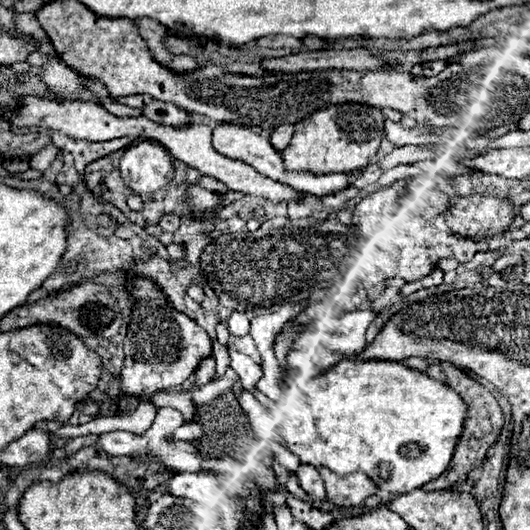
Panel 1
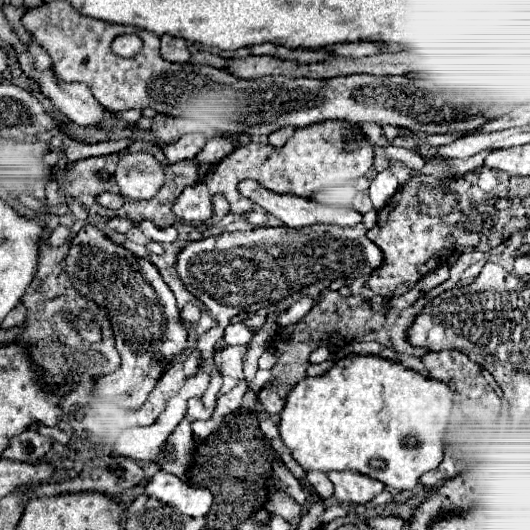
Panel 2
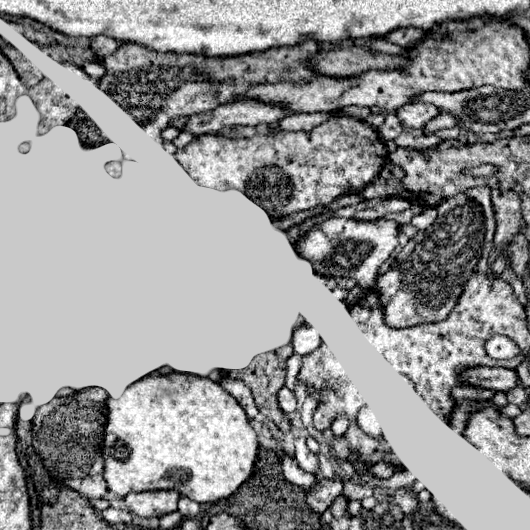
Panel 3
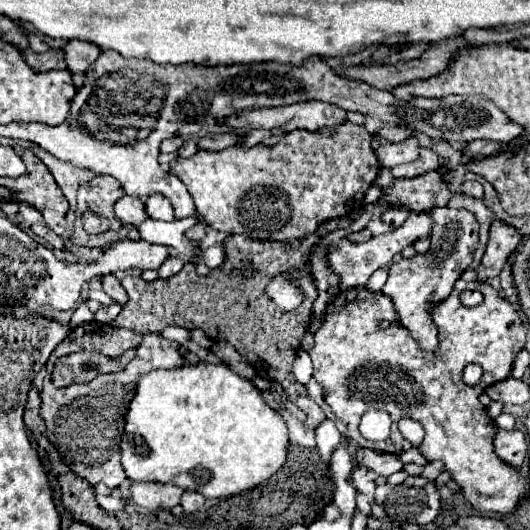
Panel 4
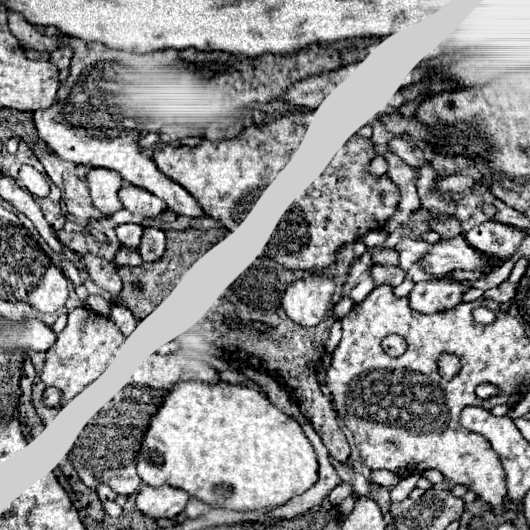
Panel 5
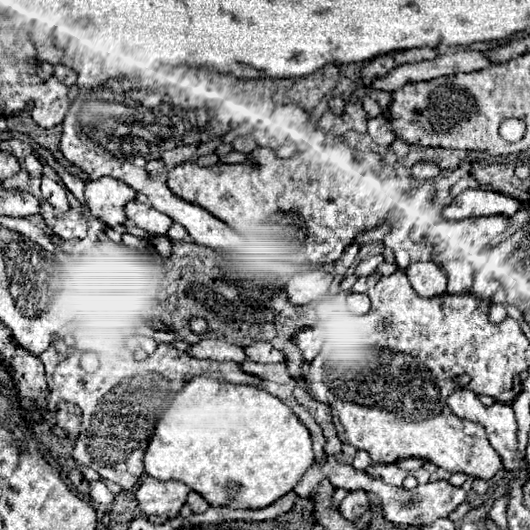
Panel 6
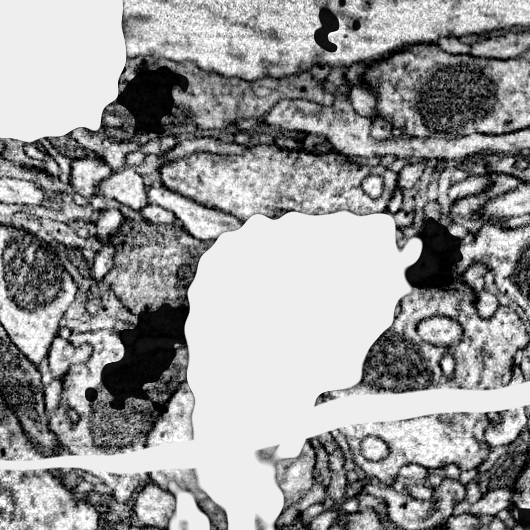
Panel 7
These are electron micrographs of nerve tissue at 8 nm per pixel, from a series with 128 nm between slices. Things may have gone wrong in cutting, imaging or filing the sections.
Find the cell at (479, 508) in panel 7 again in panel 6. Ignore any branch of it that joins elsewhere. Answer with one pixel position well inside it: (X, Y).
(499, 510)

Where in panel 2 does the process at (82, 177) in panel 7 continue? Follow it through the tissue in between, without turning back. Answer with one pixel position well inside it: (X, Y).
(295, 213)

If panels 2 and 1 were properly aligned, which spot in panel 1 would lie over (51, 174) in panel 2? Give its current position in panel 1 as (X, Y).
(55, 169)

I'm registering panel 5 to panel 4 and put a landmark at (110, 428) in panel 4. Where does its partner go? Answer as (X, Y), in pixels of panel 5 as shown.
(119, 437)

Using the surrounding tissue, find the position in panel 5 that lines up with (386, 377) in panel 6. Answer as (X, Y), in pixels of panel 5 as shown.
(397, 392)

